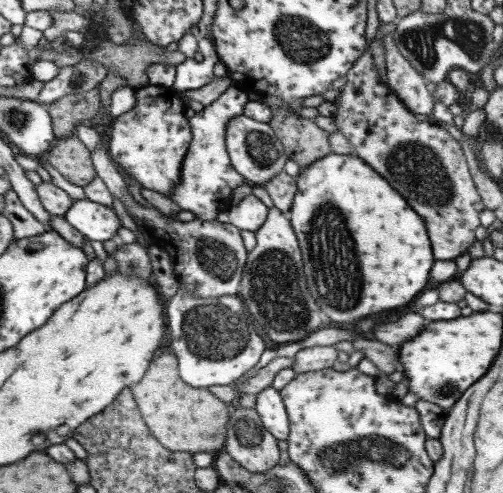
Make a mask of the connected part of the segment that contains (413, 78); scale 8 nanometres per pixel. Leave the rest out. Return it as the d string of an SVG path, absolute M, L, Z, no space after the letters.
M390 34L381 36L379 46L384 49L385 84L410 112L432 115L433 98L426 90L426 80L408 64L406 58L398 54Z

